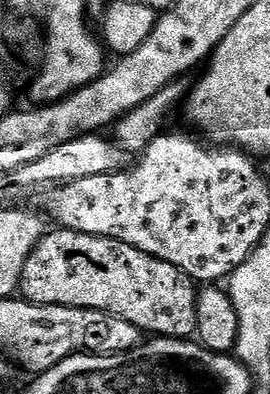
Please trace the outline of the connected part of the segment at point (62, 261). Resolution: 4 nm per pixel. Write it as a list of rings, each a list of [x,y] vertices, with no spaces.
[[[60,227],[46,232],[45,238],[35,247],[27,259],[21,276],[20,292],[24,300],[34,305],[66,305],[76,309],[94,309],[127,319],[135,323],[146,334],[162,337],[189,339],[197,333],[197,298],[198,286],[179,267],[163,263],[135,247],[110,237],[96,237],[80,233],[74,229]]]

